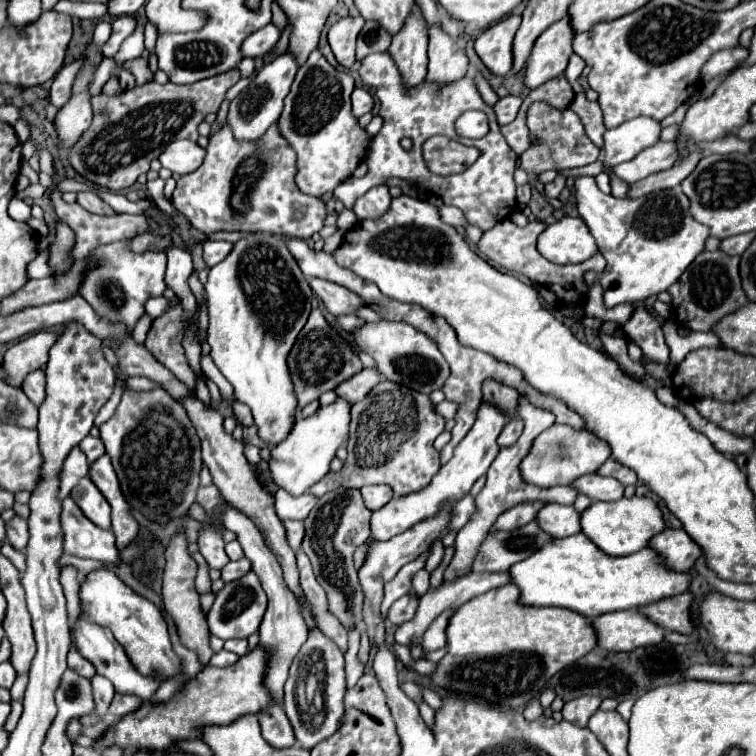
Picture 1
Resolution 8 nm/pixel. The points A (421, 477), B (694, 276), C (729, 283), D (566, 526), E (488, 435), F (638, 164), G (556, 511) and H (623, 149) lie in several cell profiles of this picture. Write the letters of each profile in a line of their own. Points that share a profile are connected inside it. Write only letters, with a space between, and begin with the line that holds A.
A
B C
D G
E
F
H

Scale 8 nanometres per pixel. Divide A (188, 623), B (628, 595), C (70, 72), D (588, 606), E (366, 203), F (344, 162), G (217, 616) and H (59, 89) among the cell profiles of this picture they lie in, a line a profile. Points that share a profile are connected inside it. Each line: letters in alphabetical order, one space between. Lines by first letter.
A
B D
C H
E
F
G

